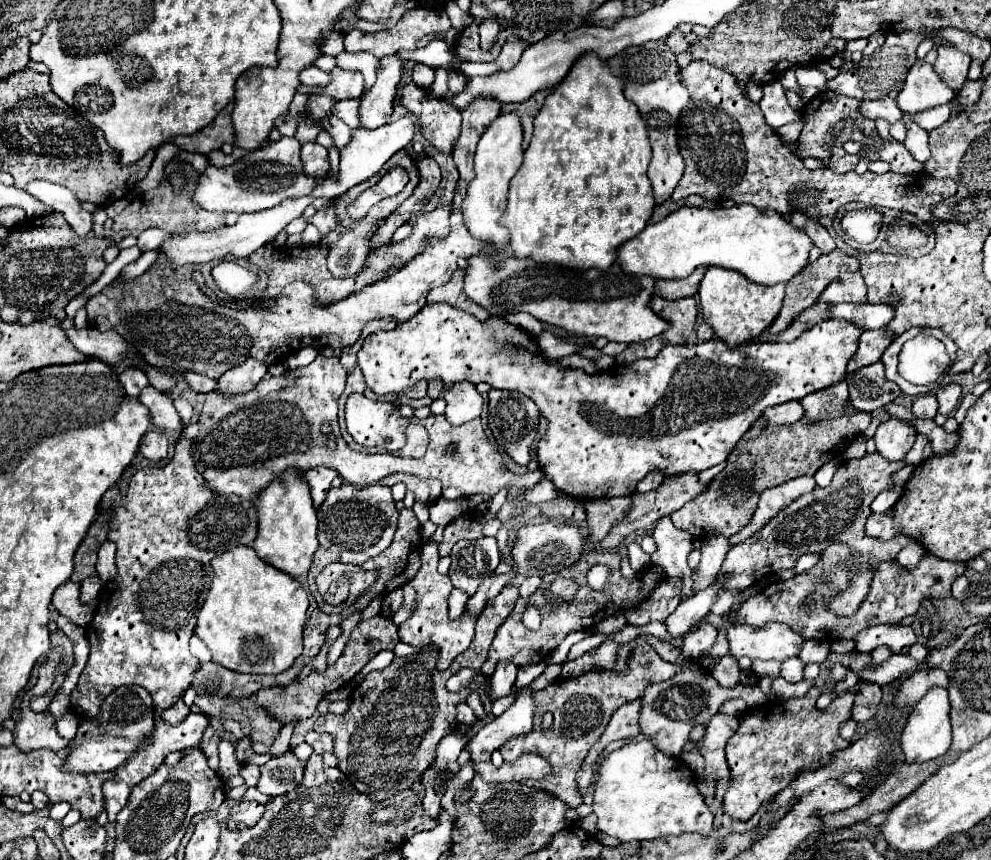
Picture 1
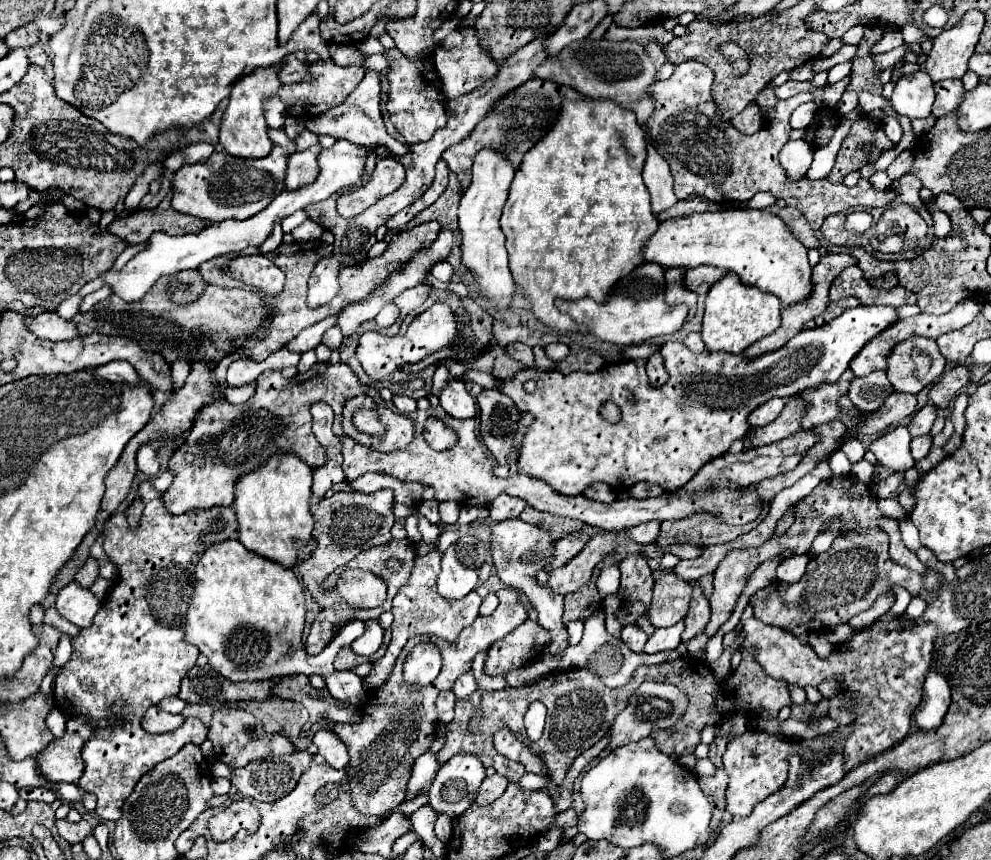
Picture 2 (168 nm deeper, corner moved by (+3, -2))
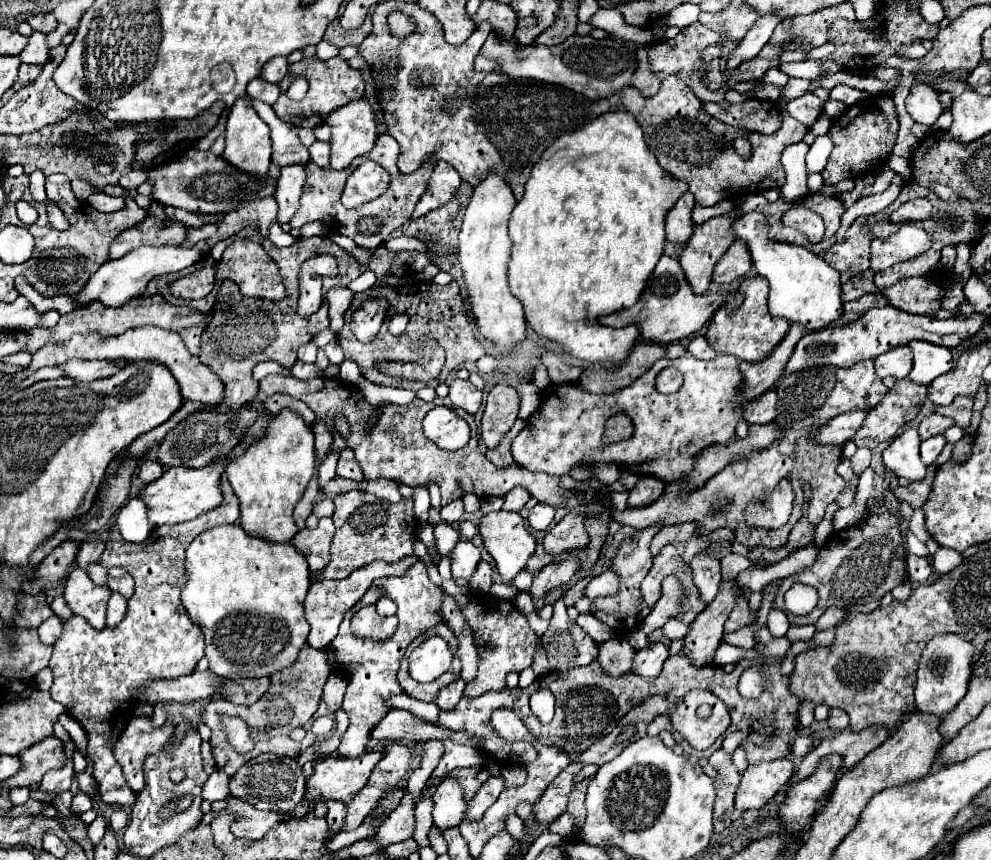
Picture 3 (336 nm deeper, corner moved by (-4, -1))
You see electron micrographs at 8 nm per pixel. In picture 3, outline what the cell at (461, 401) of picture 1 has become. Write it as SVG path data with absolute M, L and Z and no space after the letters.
M456 379L450 385L450 401L456 409L464 409L466 413L476 413L482 405L482 391L478 391L468 379Z

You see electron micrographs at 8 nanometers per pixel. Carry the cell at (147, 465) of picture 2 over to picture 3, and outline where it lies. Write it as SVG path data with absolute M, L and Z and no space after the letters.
M144 459L144 461L140 463L140 469L138 469L138 477L140 477L144 483L156 481L162 473L164 473L164 467L158 465L156 459Z

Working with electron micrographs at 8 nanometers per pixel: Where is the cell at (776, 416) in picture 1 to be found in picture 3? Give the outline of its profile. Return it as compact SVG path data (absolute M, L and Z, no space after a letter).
M766 391L758 399L750 401L750 405L746 405L744 419L748 423L758 423L758 425L772 423L776 417L776 401L778 401L776 391Z

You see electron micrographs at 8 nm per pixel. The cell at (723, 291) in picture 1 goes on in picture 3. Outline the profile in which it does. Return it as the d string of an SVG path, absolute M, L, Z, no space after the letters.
M764 277L744 279L738 287L738 293L744 297L742 305L736 311L728 311L726 305L718 309L710 321L706 339L718 355L728 353L742 361L762 361L770 353L770 349L786 335L790 323L782 317L774 317L768 313L768 281Z

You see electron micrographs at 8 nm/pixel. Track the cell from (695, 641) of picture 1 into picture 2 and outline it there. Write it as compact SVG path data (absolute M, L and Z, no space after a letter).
M691 580L689 584L693 586L693 600L691 600L691 608L689 608L687 616L683 618L683 622L685 622L685 630L681 634L683 642L691 640L695 634L703 632L707 626L707 618L709 618L709 602L703 594L701 584L697 580Z

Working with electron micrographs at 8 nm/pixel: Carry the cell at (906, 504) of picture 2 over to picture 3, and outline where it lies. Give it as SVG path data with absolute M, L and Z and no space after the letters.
M921 508L914 510L912 518L909 522L909 529L914 533L920 541L925 542L930 535L925 527L924 512Z

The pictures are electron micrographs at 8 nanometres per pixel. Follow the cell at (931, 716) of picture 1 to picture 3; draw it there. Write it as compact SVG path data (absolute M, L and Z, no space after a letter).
M938 635L926 645L916 671L918 683L914 695L916 695L918 711L944 717L950 709L954 709L954 705L966 695L972 653L974 653L972 643L960 635Z

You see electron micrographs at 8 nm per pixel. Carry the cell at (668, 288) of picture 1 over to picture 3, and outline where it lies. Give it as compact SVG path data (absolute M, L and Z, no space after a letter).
M734 243L728 247L728 251L722 255L718 265L712 273L712 283L716 285L730 285L732 281L744 277L744 273L752 267L750 253L744 243Z

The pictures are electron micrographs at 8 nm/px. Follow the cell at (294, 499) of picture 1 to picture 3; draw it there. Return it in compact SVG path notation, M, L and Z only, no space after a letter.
M280 411L268 425L268 435L250 445L242 457L228 463L226 475L234 495L240 501L240 527L250 535L270 543L290 541L298 527L294 521L294 507L302 499L310 479L316 471L314 433L300 415Z

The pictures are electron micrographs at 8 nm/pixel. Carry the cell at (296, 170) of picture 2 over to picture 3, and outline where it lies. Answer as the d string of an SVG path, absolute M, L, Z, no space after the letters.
M306 165L282 167L276 195L274 195L278 205L280 205L280 211L278 211L278 223L280 225L290 223L290 219L298 211L300 195L304 191L304 181L306 181Z

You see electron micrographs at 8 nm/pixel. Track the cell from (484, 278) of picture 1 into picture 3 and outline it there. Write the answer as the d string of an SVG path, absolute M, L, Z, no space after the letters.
M662 255L656 269L646 281L646 287L638 299L636 305L616 311L612 315L604 315L598 319L602 325L610 327L626 327L626 325L636 325L640 329L640 337L650 341L650 343L672 343L676 339L688 337L690 333L696 333L704 327L704 323L714 315L714 311L720 305L740 305L740 297L736 293L720 293L720 295L694 295L684 271L680 269L680 263L668 255Z

